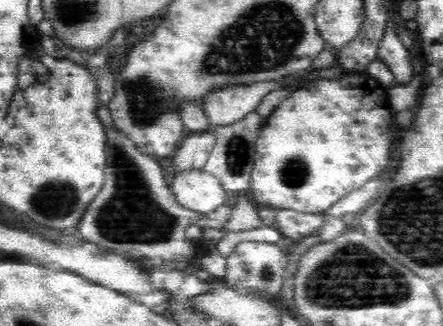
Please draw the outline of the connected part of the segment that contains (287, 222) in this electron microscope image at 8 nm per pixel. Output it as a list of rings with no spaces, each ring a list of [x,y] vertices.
[[[288,209],[279,210],[277,227],[284,236],[301,239],[316,232],[324,224],[322,213],[299,213]]]

